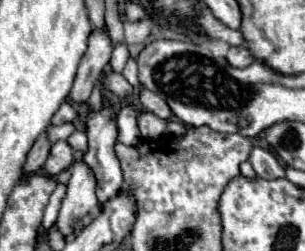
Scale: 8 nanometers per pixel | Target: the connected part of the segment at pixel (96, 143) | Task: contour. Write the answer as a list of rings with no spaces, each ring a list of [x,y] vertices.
[[[104,103],[104,109],[98,113],[88,113],[88,151],[82,155],[82,161],[96,175],[96,195],[100,205],[114,197],[122,189],[122,169],[114,153],[116,143],[116,121],[112,119],[110,105]]]

